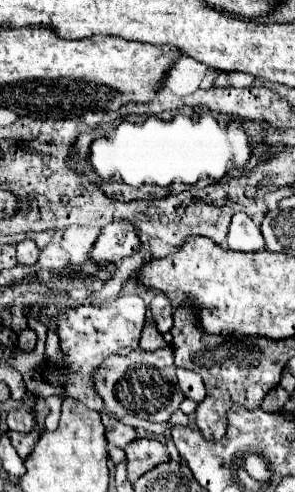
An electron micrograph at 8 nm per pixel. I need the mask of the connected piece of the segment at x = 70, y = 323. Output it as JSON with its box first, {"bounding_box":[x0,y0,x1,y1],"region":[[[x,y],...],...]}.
{"bounding_box":[41,295,145,411],"region":[[[119,295],[107,301],[93,301],[87,305],[79,305],[75,309],[65,309],[57,313],[57,335],[61,341],[61,349],[65,355],[65,363],[59,369],[51,369],[43,365],[41,375],[53,385],[65,385],[67,393],[85,403],[89,409],[101,411],[103,401],[95,393],[91,385],[91,373],[103,363],[103,359],[111,353],[129,355],[139,347],[139,337],[145,323],[145,303],[137,295]]]}

